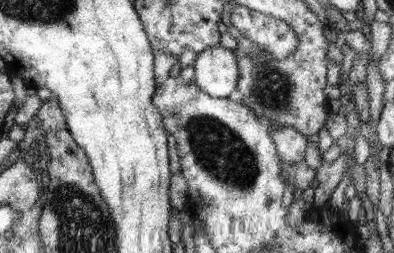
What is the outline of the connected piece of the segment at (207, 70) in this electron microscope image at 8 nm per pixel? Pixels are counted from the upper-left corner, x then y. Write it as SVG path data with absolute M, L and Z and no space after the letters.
M213 47L197 54L193 64L197 87L217 99L228 98L239 86L240 67L236 53L225 47Z

